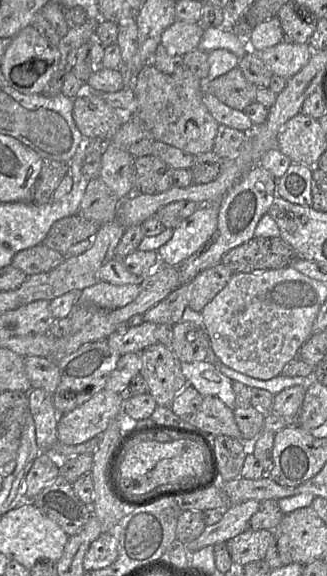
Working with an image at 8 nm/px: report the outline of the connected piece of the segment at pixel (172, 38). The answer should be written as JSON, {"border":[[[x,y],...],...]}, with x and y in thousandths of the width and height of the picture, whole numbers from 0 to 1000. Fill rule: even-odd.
{"border":[[[535,35],[495,59],[492,82],[520,94],[560,97],[606,83],[624,47],[615,40]]]}

